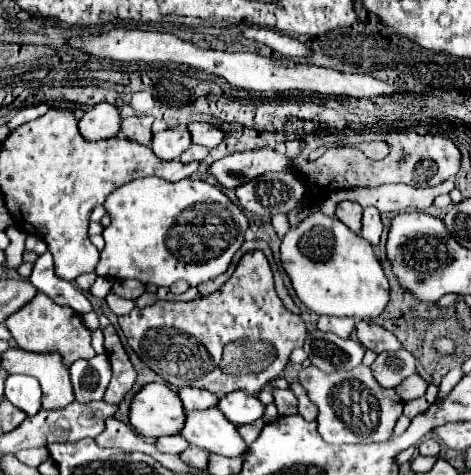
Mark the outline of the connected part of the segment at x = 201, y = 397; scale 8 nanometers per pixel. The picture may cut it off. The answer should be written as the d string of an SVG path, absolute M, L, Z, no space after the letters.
M180 387L178 397L184 405L186 411L194 411L194 409L208 409L214 407L218 403L218 397L208 393L206 389L194 389L194 387Z

